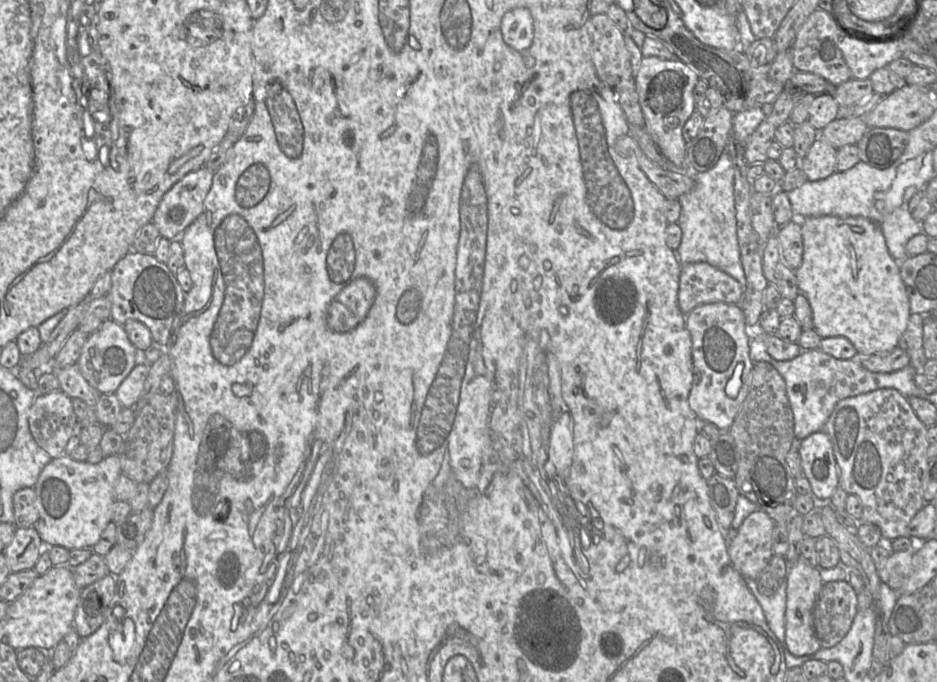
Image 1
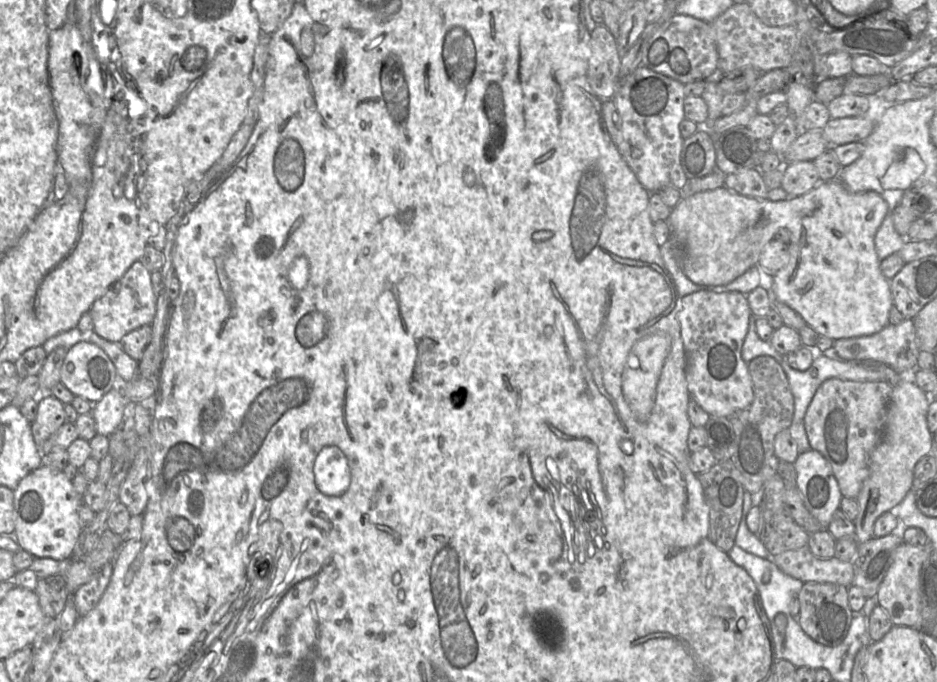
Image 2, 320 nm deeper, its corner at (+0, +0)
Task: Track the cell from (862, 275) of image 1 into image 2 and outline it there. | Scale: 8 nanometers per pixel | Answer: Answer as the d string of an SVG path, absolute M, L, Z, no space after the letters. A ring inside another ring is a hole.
M839 178L820 182L812 190L804 195L789 197L782 201L771 201L767 198L753 198L743 196L734 190L725 186L713 190L701 191L692 195L685 195L672 208L671 213L666 220L671 228L672 238L677 243L679 249L679 259L684 274L695 284L704 286L722 286L727 285L748 269L758 266L758 262L764 247L774 238L774 234L781 228L786 228L791 232L791 241L789 243L789 260L770 281L770 292L781 302L787 304L793 310L798 312L805 320L806 324L812 327L820 336L837 340L842 338L854 338L869 336L881 331L889 324L889 312L893 306L893 297L890 289L890 280L881 272L880 262L875 249L875 235L882 224L888 211L888 205L883 197L875 191L866 191L862 193L852 193L847 190Z

